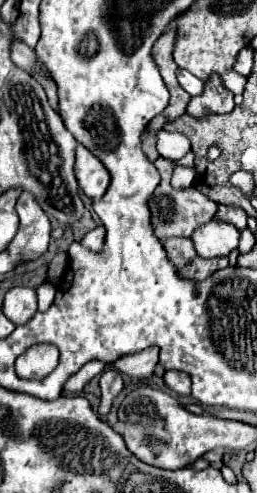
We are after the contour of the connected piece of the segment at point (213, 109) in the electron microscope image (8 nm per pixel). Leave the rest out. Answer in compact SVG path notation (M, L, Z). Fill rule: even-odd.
M209 77L201 95L191 97L187 113L193 117L203 117L207 113L227 113L233 109L233 93L227 91L219 77Z

